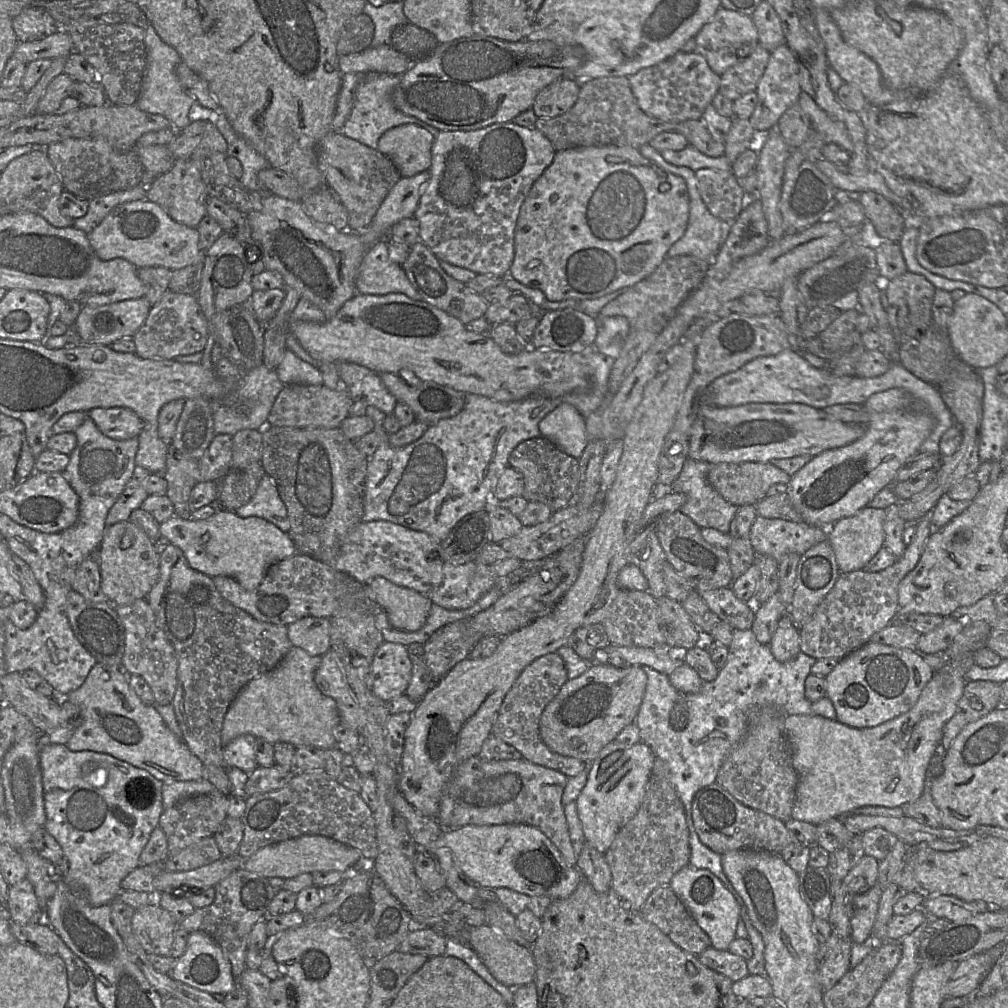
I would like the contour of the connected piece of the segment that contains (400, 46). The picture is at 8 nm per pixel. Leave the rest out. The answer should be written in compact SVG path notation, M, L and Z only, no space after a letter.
M412 23L395 27L391 36L391 46L412 61L427 57L439 45L432 33Z

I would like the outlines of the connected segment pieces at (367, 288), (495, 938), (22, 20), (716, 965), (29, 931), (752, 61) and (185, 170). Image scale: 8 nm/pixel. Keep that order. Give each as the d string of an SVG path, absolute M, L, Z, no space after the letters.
M386 239L376 242L365 254L356 278L356 289L358 293L371 295L403 293L413 300L423 301L403 267L390 258Z
M484 924L469 928L469 946L477 953L490 973L503 985L509 988L518 988L534 981L536 965L531 945L530 947L519 945L494 928Z
M32 6L24 8L12 23L19 42L40 41L60 29L46 9Z
M710 946L698 956L704 965L725 975L732 982L738 981L749 974L747 960L731 953L729 950L718 950Z
M10 919L11 933L16 939L42 954L60 957L59 947L64 942L60 936L46 923L34 925L20 925Z
M758 43L750 55L741 58L720 76L719 91L732 101L756 91L769 57L770 51Z
M176 160L173 167L148 186L147 199L158 204L174 221L191 228L198 228L200 221L207 215L208 192L202 175L193 160Z

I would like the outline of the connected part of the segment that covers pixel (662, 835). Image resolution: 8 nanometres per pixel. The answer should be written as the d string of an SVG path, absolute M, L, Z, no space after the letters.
M656 757L646 787L644 800L636 815L617 833L605 859L612 874L612 889L634 911L639 912L649 895L658 887L669 886L673 876L685 866L690 865L691 849L689 829L683 804L670 779L667 764Z

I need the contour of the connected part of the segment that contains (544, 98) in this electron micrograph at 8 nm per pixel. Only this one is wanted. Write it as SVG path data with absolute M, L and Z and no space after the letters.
M577 79L558 80L537 95L532 109L537 117L553 118L560 116L574 106L580 90L581 82Z

